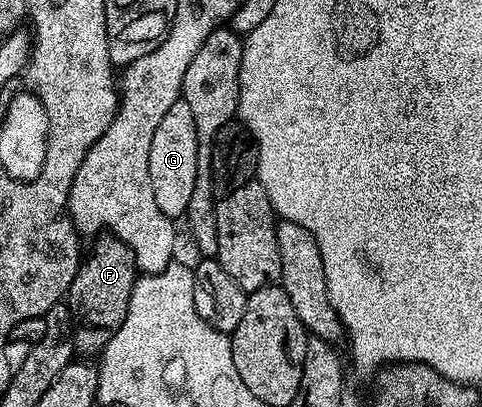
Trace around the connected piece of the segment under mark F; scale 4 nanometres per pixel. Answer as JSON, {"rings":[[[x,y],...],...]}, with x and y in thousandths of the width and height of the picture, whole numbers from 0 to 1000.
{"rings":[[[228,575],[207,577],[191,600],[197,602],[189,622],[183,629],[178,622],[166,646],[135,730],[135,744],[147,759],[147,784],[156,794],[158,857],[166,867],[174,865],[180,880],[203,877],[234,821],[251,811],[251,791],[259,791],[268,732],[284,686],[280,627],[266,600]]]}

